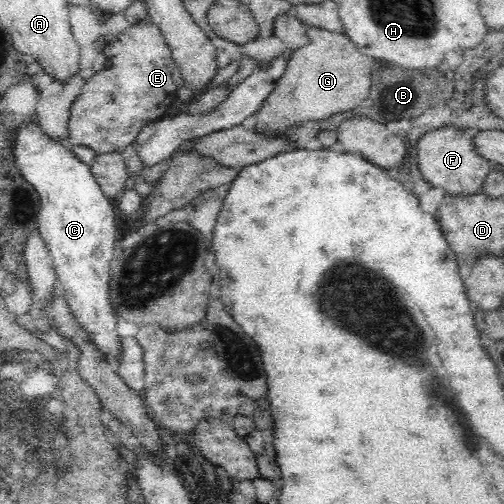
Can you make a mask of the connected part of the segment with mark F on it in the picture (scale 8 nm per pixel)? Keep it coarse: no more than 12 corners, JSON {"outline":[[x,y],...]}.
{"outline":[[456,127],[418,141],[424,180],[452,196],[481,192],[490,161]]}

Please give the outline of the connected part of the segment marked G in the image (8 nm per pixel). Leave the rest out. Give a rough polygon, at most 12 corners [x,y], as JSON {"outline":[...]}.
{"outline":[[306,24],[256,133],[354,110],[375,59]]}

